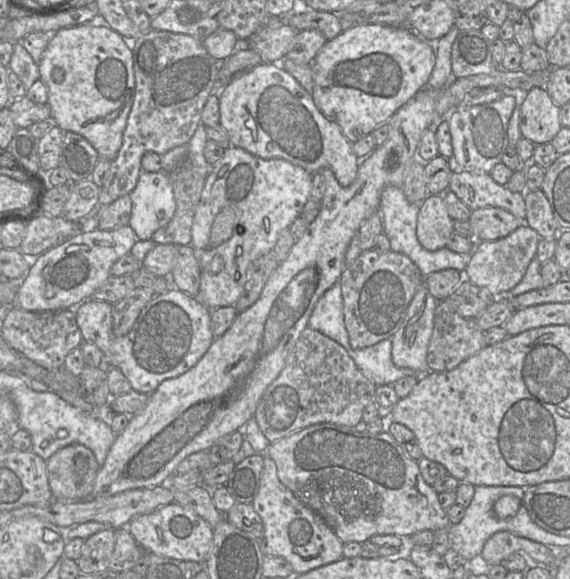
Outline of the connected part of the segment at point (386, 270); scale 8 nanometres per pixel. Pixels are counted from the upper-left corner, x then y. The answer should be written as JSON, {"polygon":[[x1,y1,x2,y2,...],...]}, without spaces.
{"polygon":[[392,250,377,252,362,251,354,262,343,270,339,282,343,298,344,324,353,349,362,349,391,338,402,324,407,309,418,289,424,285,425,277,409,257]]}

